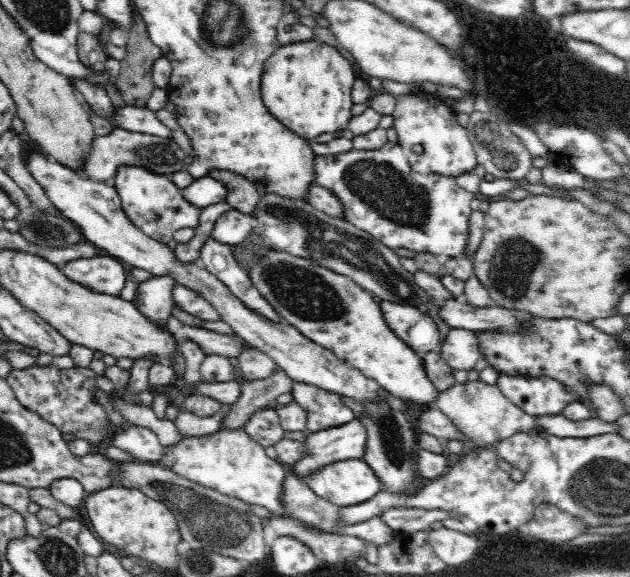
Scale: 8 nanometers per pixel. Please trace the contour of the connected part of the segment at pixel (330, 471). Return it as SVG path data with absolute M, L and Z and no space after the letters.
M363 458L338 459L312 476L309 488L338 507L372 498L385 487L370 463Z

